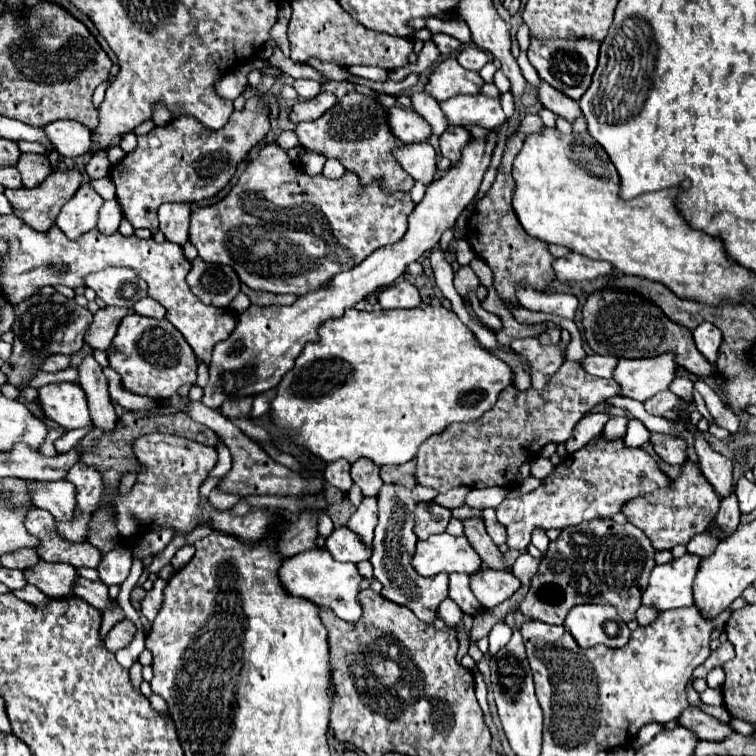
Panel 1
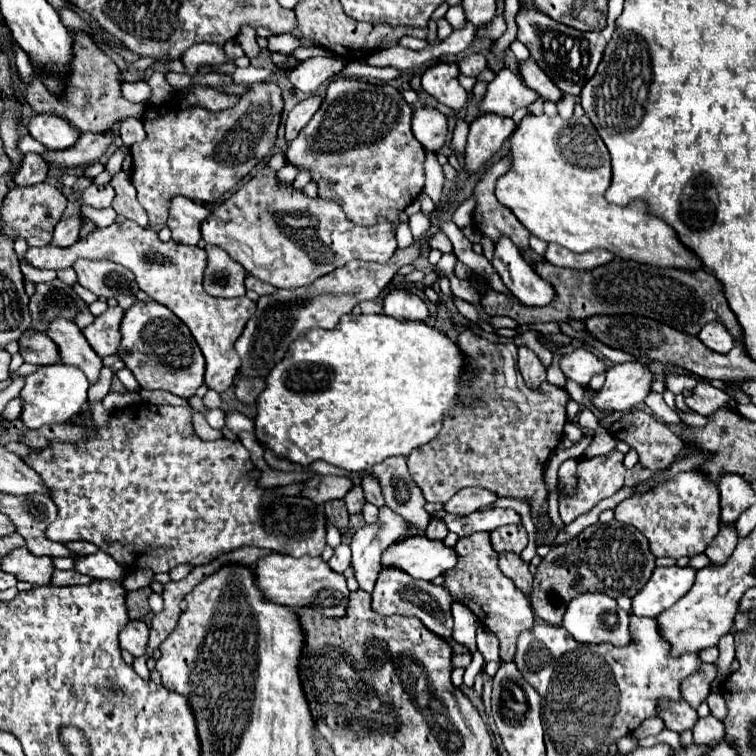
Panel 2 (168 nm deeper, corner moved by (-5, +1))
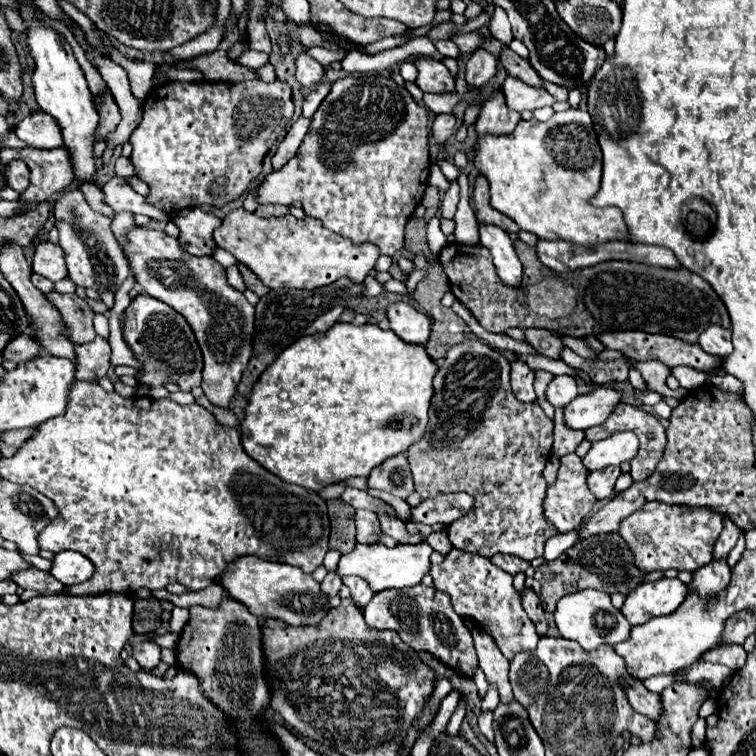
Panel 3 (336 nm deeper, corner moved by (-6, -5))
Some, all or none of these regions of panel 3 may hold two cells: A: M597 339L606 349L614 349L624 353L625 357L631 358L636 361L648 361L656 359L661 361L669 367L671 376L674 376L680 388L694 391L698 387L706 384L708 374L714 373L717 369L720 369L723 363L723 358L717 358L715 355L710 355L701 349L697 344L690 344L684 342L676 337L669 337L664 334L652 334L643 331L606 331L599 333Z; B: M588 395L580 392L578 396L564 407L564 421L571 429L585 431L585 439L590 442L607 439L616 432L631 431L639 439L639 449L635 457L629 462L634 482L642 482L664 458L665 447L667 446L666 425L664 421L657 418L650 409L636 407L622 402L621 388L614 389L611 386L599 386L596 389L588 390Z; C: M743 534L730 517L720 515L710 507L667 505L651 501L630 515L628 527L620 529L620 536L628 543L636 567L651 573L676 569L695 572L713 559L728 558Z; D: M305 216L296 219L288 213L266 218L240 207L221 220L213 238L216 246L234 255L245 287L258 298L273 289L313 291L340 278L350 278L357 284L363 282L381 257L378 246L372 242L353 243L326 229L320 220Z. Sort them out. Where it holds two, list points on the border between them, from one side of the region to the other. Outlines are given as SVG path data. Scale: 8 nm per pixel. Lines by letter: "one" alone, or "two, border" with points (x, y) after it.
A: two, border (671, 369), (677, 365), (686, 365), (707, 374)
B: two, border (621, 401), (603, 422), (590, 426), (585, 431)
C: two, border (723, 516), (721, 530), (712, 547), (713, 557)
D: two, border (238, 264), (243, 264), (265, 286), (271, 289)

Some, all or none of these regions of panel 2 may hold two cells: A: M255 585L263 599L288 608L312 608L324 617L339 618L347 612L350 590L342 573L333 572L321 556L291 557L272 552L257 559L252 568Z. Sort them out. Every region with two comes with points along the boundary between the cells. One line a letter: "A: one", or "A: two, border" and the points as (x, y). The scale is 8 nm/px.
A: one

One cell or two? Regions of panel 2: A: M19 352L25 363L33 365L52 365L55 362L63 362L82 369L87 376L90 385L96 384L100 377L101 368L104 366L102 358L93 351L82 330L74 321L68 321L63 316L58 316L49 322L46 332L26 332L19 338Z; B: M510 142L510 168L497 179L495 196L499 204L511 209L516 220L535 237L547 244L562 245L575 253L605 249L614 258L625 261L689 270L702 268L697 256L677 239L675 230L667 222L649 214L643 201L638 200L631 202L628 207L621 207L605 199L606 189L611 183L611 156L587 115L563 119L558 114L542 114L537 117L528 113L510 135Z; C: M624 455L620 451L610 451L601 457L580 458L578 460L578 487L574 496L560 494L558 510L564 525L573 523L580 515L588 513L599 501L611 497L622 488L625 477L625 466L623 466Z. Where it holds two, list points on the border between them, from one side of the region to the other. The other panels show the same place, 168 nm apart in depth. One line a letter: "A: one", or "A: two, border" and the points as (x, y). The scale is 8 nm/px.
A: two, border (45, 332), (54, 343), (60, 361)
B: one
C: one

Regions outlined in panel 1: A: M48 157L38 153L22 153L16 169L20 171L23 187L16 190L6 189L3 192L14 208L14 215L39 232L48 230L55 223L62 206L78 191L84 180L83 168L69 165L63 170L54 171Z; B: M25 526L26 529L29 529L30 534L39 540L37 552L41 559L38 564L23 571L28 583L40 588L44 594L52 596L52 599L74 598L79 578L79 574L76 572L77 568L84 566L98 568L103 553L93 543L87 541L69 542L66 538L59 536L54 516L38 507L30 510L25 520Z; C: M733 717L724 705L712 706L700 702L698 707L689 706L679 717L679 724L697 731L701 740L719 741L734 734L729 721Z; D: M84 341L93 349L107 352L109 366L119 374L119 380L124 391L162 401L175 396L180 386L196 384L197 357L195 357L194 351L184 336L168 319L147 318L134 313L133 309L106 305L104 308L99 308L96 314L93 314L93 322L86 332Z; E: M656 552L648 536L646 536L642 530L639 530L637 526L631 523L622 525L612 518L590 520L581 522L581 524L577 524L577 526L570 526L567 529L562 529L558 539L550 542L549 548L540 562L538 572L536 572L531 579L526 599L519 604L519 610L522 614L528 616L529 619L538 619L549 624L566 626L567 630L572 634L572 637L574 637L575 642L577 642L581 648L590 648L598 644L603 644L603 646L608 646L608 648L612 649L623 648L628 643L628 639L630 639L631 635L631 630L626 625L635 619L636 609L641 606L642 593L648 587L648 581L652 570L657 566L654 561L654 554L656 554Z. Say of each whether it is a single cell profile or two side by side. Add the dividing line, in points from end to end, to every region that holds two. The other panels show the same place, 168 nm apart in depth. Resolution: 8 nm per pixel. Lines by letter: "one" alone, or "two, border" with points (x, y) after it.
A: two, border (53, 171), (36, 186), (22, 187)
B: two, border (41, 561), (70, 563), (76, 568)
C: two, border (697, 708), (712, 715), (727, 724)
D: two, border (133, 312), (127, 314), (119, 322), (107, 350)
E: two, border (626, 624), (609, 604), (581, 603), (576, 605), (566, 615), (563, 625)

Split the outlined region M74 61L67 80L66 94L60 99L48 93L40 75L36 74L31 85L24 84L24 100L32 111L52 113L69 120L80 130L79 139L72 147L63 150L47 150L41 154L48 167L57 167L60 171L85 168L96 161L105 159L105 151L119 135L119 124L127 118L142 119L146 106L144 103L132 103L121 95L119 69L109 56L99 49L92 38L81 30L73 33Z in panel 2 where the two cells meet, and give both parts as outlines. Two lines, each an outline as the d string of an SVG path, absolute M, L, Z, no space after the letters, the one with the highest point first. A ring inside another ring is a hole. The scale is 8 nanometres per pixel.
M81 30L73 33L74 61L67 80L66 94L60 99L48 93L40 75L36 74L31 85L24 84L24 100L32 111L52 113L69 120L80 132L110 133L127 118L142 119L146 106L144 103L132 103L121 95L119 69L109 56L99 49L92 38Z
M120 126L112 128L110 133L80 132L79 139L72 147L63 150L47 150L41 154L48 167L57 167L60 171L85 168L96 161L105 159L105 151L119 135Z

